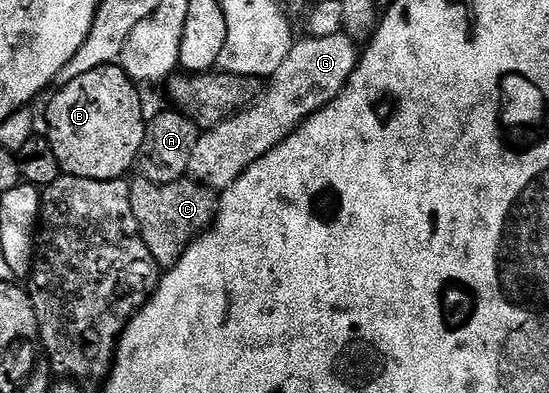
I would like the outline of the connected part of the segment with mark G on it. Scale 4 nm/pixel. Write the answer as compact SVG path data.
M345 33L326 37L297 38L286 61L271 75L264 88L264 94L247 109L234 117L222 121L213 131L205 131L200 136L194 153L190 156L188 175L199 183L204 183L217 193L223 193L254 161L266 157L286 137L293 135L314 113L318 113L350 81L361 52L356 51L357 40Z

